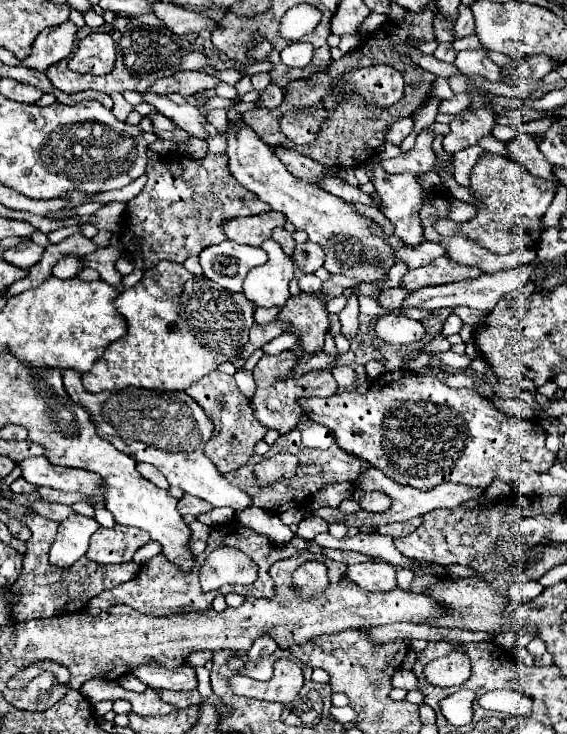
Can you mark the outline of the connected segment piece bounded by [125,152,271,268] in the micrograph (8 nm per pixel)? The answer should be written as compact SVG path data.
M149 152L147 176L145 188L127 202L125 210L127 230L141 238L145 268L153 268L161 260L185 262L189 256L199 256L207 246L223 242L223 218L253 216L271 210L253 192L237 184L227 168L225 154L207 152L205 158L193 160L179 152L165 156Z

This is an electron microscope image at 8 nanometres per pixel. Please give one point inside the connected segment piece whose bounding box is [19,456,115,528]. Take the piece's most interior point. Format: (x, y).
(39, 471)

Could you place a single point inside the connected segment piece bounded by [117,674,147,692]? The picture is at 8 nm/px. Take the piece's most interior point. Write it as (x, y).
(128, 682)

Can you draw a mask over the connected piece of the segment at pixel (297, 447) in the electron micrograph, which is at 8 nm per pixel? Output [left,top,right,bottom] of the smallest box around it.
[225,420,371,514]

